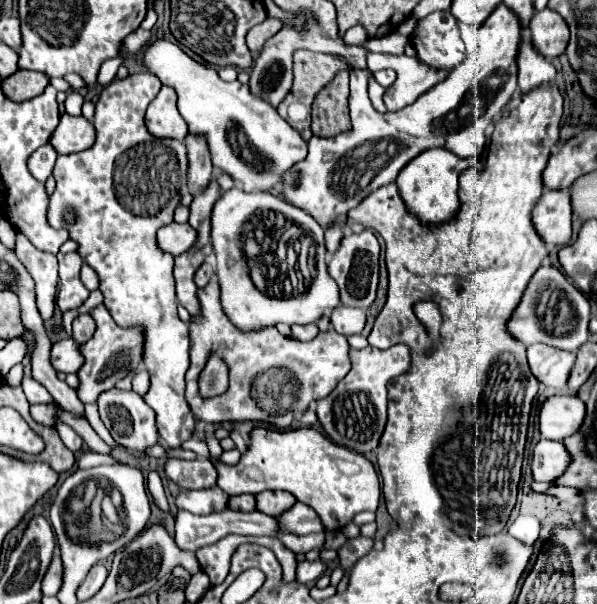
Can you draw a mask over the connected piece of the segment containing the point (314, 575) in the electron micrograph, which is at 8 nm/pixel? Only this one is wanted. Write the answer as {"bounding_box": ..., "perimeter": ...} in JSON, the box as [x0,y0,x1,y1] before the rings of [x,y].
{"bounding_box":[296,560,326,584],"perimeter":[[[316,560],[316,562],[300,562],[298,564],[298,570],[296,570],[296,580],[302,582],[302,584],[310,584],[314,580],[318,580],[322,576],[322,572],[326,570],[326,564],[322,560]]]}

